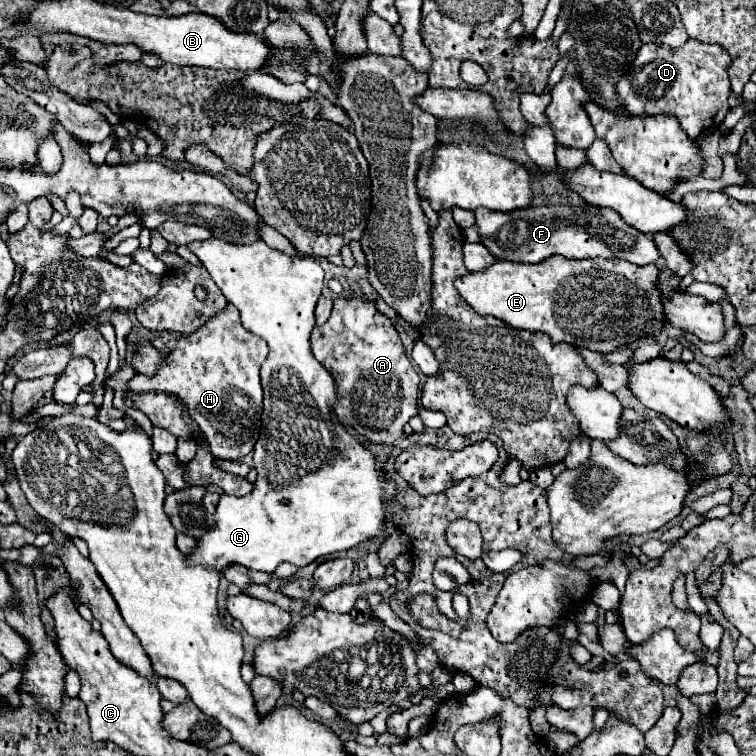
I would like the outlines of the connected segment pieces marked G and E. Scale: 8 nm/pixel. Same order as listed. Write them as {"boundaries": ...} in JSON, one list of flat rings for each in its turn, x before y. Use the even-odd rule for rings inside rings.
{"boundaries":[[[208,239,208,241,192,241,188,245,188,249,202,261,202,265,208,269,210,277,214,279,214,283,220,287,220,291,224,293,224,297,228,299,228,303,232,303,238,311,240,311,240,319,242,319,242,327,248,329,250,333,262,337,268,347,270,347,270,353,268,353,268,359,262,363,262,371,260,371,260,377,262,377,262,389,264,389,264,411,262,411,262,431,260,431,260,437,254,445,254,469,258,471,258,479,254,483,254,489,252,493,244,495,244,497,228,497,228,495,222,495,220,497,220,503,218,503,218,509,214,513,214,529,210,529,210,533,202,535,198,539,198,547,188,555,188,561,190,565,204,565,204,567,214,567,218,571,222,571,228,563,240,563,242,567,248,567,248,569,256,569,256,571,266,571,266,573,272,573,282,561,288,561,292,565,298,565,298,567,304,567,308,563,312,563,314,559,318,557,324,557,324,555,330,555,330,553,336,553,336,551,346,551,346,549,352,549,352,547,358,547,360,543,364,541,372,541,376,537,382,537,384,529,386,529,386,523,388,521,394,521,394,513,390,511,392,505,398,505,398,487,394,483,394,479,388,477,386,471,378,469,378,463,376,463,376,455,372,455,372,451,360,443,356,437,352,437,346,427,338,421,336,413,334,413,334,407,336,401,338,401,338,391,336,391,336,381,332,377,332,373,314,359,312,355,312,349,310,349,310,333,312,329,316,327,316,319,314,319,314,309,316,309,316,303,318,303,318,297,322,293,322,285,324,285,324,271,320,267,320,263,316,259,310,259,310,257,288,257,280,251,274,251,270,249,264,241,256,241,256,243,250,243,250,245,234,245,234,243,228,243,224,239],[298,387,302,387,302,393,306,393,310,397,310,401,298,401],[278,469,288,469,288,471,308,471,308,469,318,469,318,471,310,471,310,475,304,475,304,479,294,479,294,483,288,483,288,475,290,473,280,473,278,475]],[[554,255,538,265,496,261,482,273,468,273,454,281,458,293,480,315,492,315,504,323,550,335,554,343,570,343,576,349,610,353,640,341,642,335,658,335,664,327,664,305,658,289,658,267,638,267,624,259,566,259]]]}

